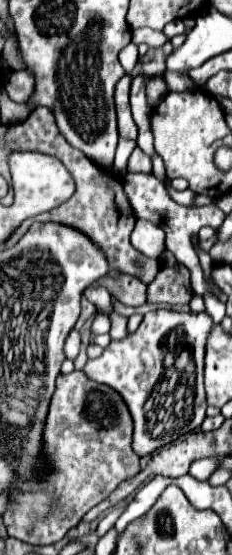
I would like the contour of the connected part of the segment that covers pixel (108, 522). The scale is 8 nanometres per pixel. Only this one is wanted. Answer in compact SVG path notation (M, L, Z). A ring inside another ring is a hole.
M126 506L120 507L116 510L112 510L104 519L99 522L99 525L95 531L95 534L97 535L98 539L102 538L106 534L106 532L114 526L115 522L125 509Z

